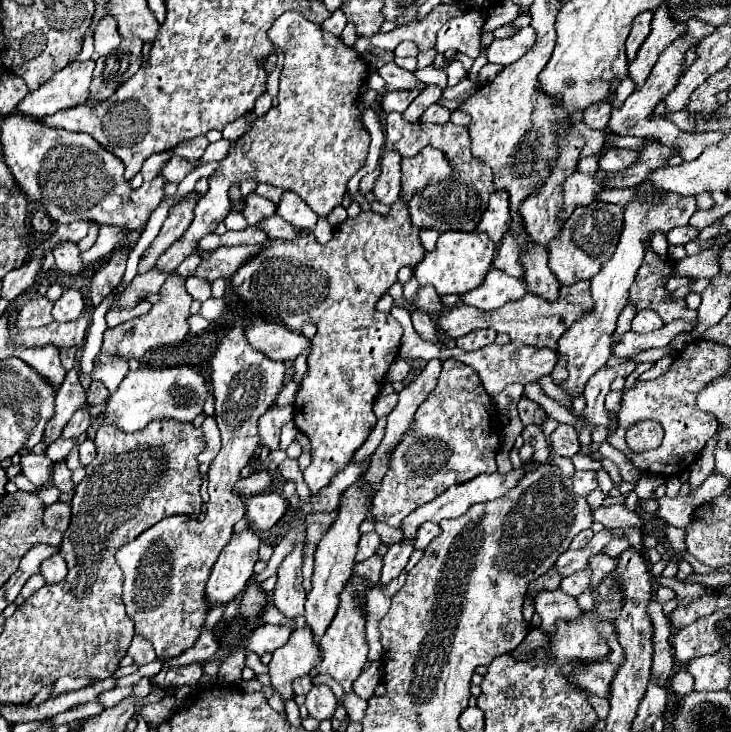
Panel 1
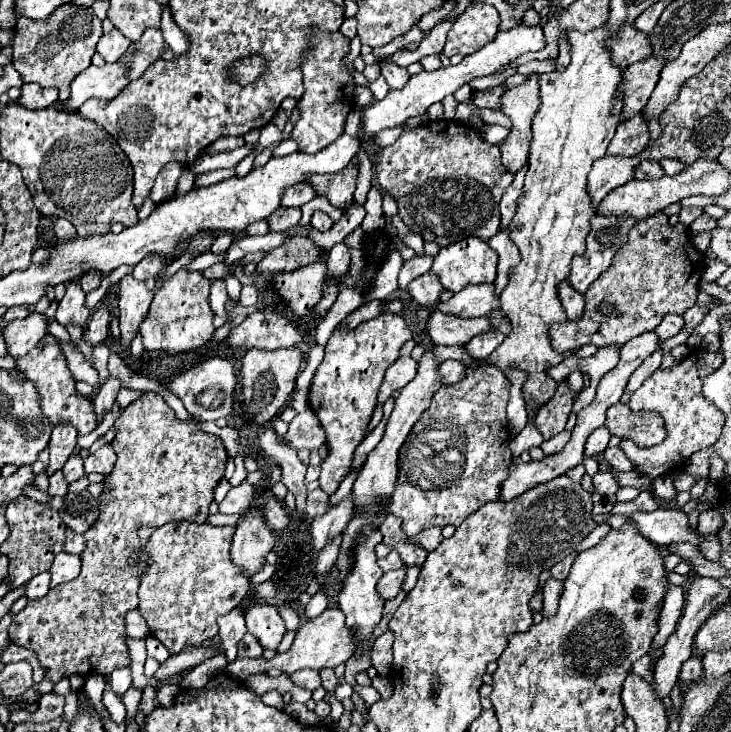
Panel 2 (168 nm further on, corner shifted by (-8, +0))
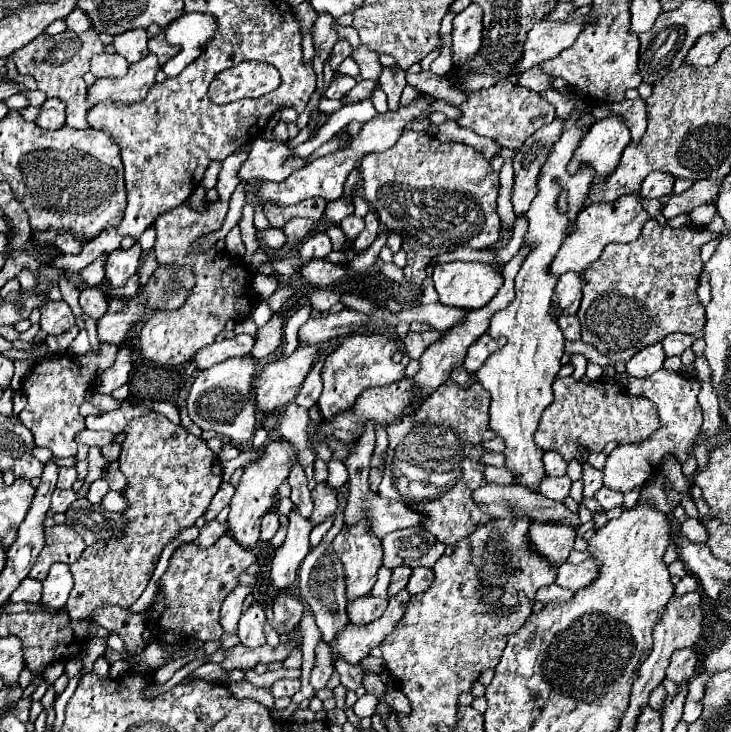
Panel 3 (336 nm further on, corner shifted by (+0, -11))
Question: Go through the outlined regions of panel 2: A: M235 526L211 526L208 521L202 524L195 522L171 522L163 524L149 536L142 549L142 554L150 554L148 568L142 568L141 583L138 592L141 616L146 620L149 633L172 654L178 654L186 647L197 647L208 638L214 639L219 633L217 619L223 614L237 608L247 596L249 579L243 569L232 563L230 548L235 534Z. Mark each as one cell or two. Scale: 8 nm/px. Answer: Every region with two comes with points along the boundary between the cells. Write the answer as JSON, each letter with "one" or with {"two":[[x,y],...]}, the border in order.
{"A":"one"}

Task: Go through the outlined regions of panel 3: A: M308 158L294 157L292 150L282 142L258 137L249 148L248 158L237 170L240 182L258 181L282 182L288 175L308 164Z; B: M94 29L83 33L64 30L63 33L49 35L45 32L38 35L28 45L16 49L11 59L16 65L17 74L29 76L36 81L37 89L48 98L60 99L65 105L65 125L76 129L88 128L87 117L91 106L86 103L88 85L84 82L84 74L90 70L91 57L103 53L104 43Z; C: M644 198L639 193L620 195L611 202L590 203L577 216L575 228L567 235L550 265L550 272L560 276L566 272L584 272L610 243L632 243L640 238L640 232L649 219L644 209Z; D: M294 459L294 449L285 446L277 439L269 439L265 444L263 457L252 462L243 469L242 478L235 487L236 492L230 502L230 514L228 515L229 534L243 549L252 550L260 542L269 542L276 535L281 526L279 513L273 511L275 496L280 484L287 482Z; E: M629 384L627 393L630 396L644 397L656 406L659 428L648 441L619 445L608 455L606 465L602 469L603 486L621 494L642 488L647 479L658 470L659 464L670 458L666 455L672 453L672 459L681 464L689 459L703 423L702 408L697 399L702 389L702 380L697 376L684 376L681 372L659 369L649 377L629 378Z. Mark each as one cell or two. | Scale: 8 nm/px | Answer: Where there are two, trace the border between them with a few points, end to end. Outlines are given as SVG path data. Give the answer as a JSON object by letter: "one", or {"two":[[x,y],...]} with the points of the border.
{"A":"one","B":"one","C":"one","D":{"two":[[271,510],[260,521],[259,542]]},"E":"one"}

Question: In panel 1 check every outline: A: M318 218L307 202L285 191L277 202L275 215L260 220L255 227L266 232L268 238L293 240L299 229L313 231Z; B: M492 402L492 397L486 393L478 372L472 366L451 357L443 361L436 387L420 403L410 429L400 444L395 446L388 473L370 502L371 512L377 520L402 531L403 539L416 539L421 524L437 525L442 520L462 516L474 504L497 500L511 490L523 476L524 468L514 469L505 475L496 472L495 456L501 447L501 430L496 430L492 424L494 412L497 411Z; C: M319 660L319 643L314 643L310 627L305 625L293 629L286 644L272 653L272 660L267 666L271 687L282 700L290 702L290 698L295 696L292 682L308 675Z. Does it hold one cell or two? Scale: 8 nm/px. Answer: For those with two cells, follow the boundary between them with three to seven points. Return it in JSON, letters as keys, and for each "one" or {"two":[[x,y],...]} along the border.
{"A":{"two":[[275,215],[287,220],[298,229]]},"B":{"two":[[495,472],[479,473],[451,485],[434,499],[416,507],[400,523],[399,529]]},"C":"one"}

